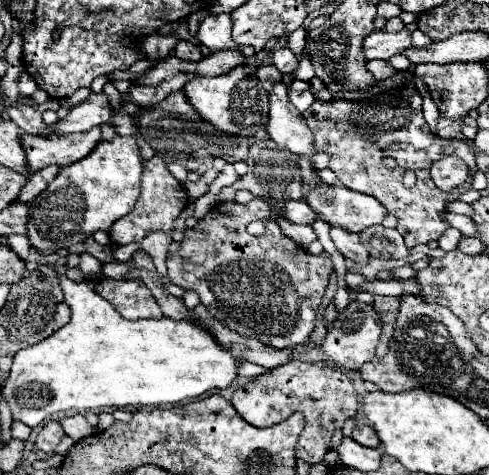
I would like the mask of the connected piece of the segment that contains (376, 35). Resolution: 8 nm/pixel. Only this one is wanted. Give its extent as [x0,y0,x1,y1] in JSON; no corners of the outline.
[364,28,412,60]

